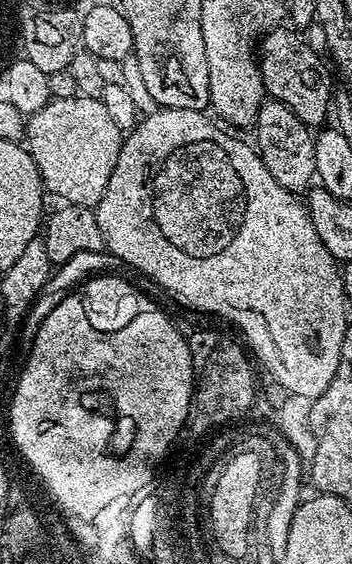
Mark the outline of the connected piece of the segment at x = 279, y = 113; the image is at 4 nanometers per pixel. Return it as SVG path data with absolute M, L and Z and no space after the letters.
M274 99L264 100L259 106L253 117L253 126L255 125L254 148L259 154L259 158L265 163L269 175L281 183L290 193L296 195L306 194L307 190L312 188L316 180L314 165L315 139L312 130L288 105L282 105L281 102Z

